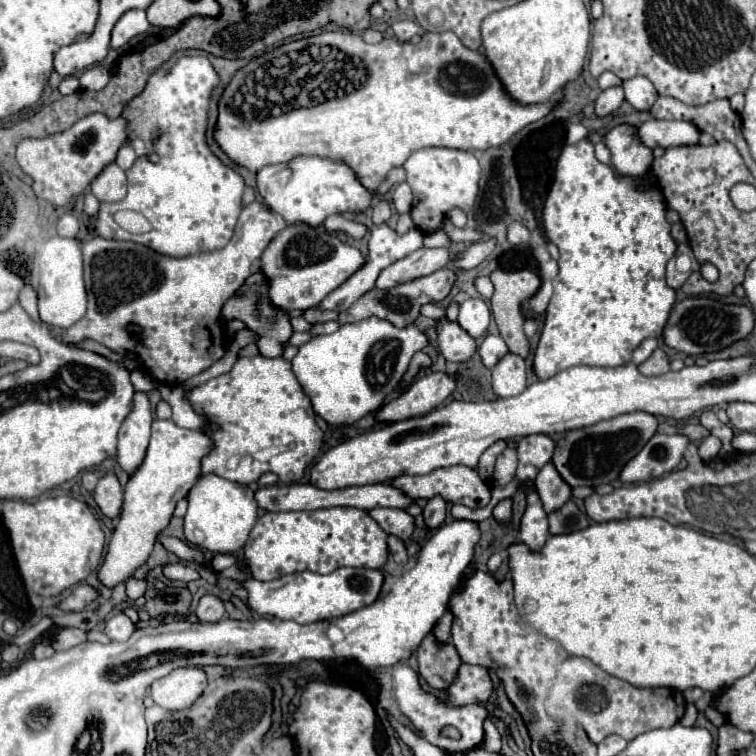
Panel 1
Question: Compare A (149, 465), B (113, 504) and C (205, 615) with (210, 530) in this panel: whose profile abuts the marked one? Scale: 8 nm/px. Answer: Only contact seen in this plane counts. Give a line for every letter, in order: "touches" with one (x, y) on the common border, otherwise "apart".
A: touches (193, 485)
B: apart
C: apart

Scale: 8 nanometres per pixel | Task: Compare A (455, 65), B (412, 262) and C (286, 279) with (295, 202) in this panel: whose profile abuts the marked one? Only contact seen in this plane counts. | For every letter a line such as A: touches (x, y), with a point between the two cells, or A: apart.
A: touches (330, 161)
B: apart
C: touches (306, 223)

